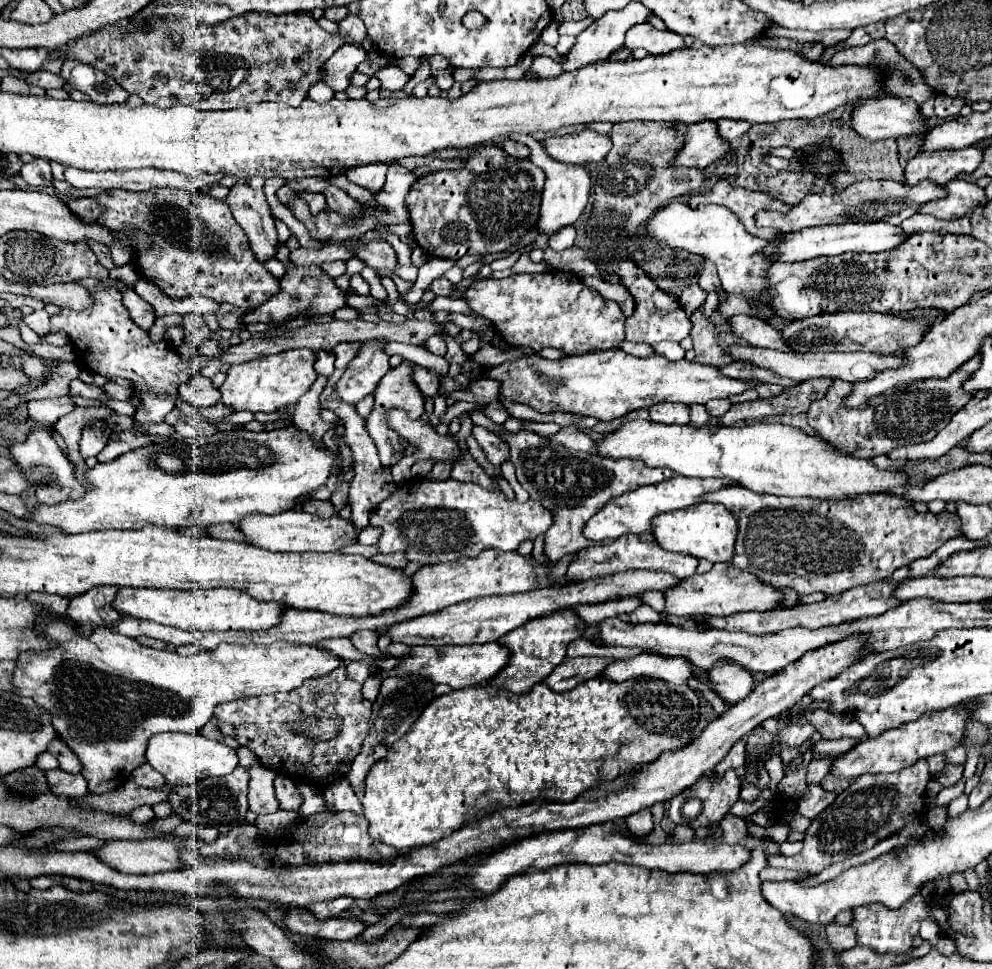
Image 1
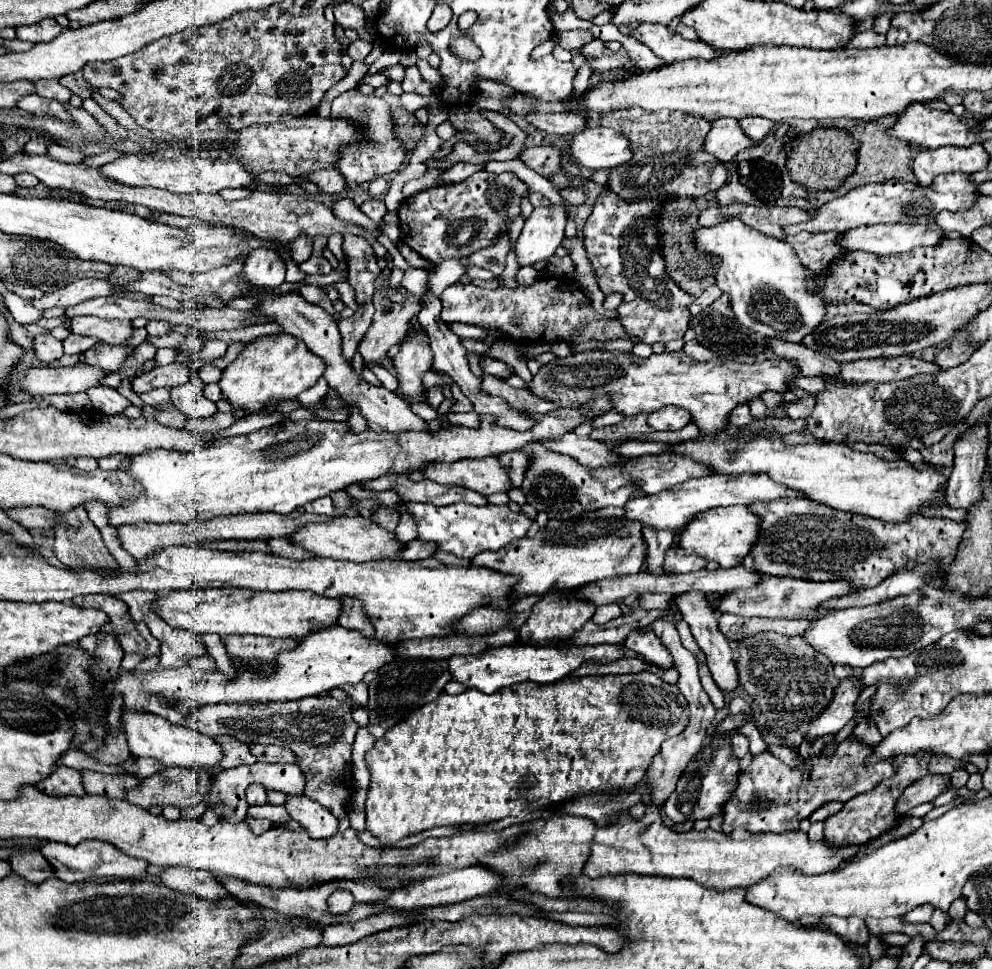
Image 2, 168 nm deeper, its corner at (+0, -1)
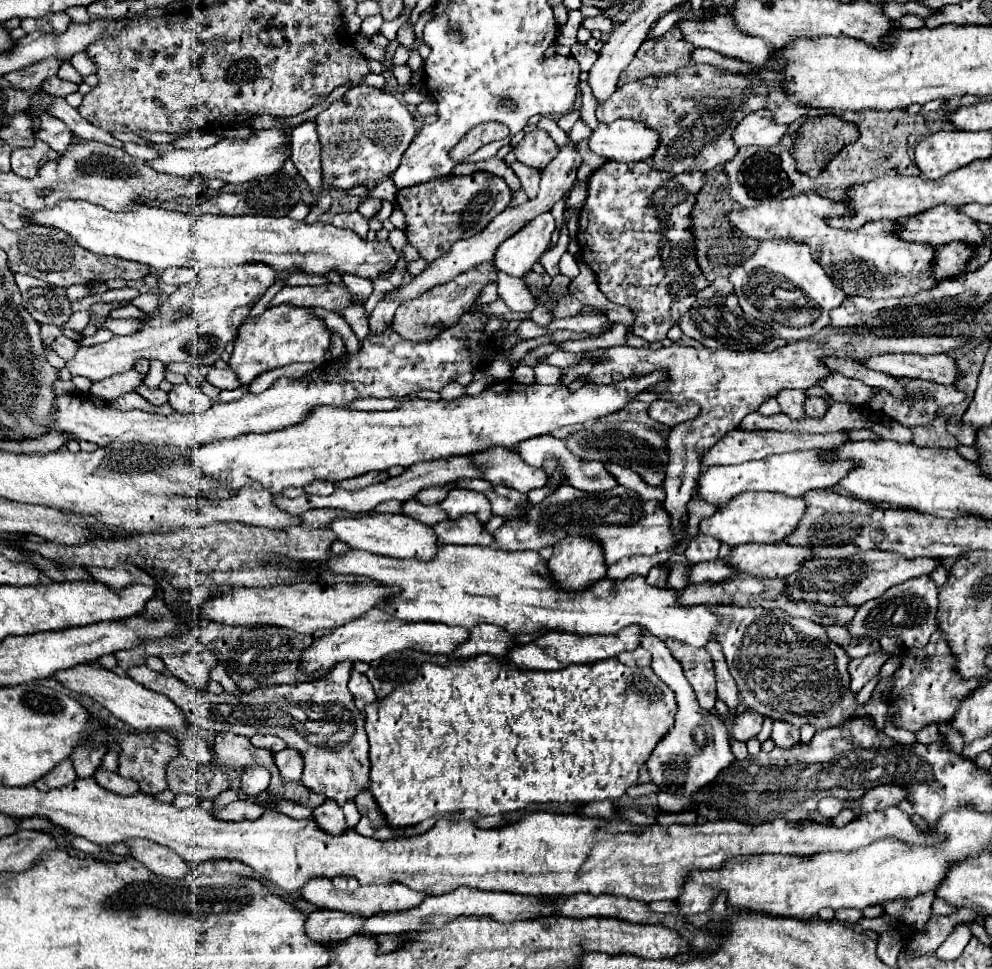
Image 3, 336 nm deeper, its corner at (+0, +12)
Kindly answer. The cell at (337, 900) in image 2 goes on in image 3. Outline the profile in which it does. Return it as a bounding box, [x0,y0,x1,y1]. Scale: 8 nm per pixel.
[332,876,360,892]

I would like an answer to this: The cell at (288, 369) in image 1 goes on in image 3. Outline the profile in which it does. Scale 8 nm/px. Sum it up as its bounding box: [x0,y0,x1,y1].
[228,304,330,386]

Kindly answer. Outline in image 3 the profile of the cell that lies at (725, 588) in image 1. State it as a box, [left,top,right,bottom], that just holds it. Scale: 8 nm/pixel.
[784,550,942,606]

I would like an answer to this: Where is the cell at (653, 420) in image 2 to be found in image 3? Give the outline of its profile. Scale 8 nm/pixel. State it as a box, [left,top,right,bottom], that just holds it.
[648,400,700,428]

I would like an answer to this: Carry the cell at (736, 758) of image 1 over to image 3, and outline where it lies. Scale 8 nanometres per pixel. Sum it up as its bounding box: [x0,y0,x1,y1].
[732,710,764,742]

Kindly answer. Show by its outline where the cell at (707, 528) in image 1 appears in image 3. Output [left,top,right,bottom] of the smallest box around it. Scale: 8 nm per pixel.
[700,492,806,546]

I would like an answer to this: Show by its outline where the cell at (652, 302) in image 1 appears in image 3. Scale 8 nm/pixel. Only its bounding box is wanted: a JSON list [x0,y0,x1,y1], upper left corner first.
[578,160,708,342]

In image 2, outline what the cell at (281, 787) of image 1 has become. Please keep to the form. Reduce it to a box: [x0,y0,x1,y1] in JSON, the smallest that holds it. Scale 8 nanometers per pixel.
[286,795,338,839]

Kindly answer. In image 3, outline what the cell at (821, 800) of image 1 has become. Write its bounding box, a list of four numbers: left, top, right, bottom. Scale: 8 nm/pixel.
[818,798,842,818]

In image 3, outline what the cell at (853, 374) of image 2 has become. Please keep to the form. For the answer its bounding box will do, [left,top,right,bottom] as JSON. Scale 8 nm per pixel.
[862,354,958,384]

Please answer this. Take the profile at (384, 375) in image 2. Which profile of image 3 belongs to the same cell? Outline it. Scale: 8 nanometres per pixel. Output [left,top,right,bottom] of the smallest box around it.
[336,306,370,342]

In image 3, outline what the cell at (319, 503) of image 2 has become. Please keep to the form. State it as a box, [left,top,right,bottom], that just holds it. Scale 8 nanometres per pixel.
[304,482,334,496]

